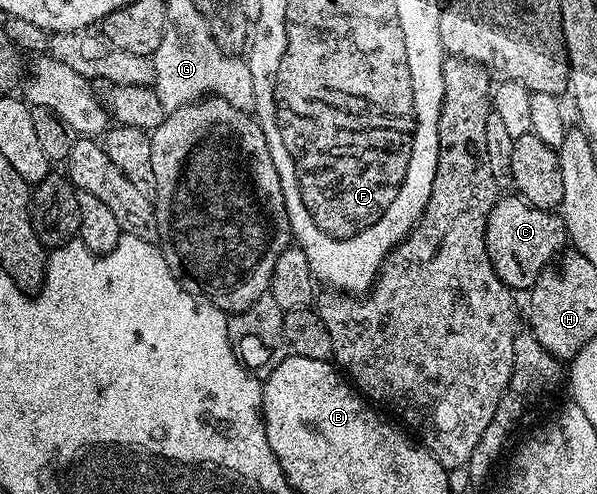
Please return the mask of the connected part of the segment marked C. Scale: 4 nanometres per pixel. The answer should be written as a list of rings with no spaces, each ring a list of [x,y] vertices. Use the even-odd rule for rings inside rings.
[[[502,195],[491,210],[487,218],[485,245],[497,277],[508,288],[528,290],[541,277],[541,273],[558,259],[559,253],[566,247],[565,223],[561,221],[560,215],[537,209],[520,195],[512,195]]]

